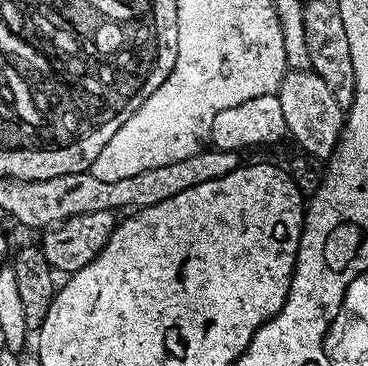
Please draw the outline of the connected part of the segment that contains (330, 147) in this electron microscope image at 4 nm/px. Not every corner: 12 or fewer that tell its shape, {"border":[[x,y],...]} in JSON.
{"border":[[308,68],[286,73],[276,95],[288,137],[328,160],[346,111]]}

